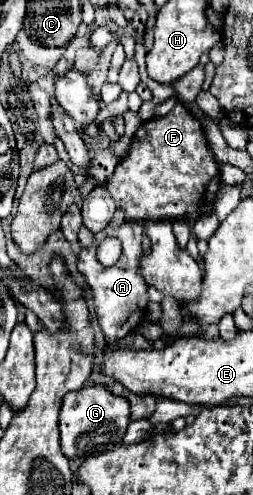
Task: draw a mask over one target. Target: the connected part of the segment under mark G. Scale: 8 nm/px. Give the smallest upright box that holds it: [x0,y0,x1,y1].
[60,385,130,463]

